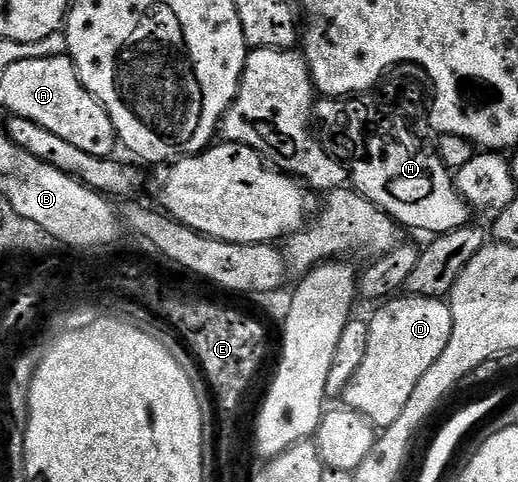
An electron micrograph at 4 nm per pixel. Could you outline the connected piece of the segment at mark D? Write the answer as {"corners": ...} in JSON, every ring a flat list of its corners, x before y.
{"corners":[[399,294,386,302,380,303,375,317,369,320,369,346,365,349,365,358,357,374,353,374,353,382,343,391,341,400,346,407,365,416,376,429,382,430,393,426,397,418,401,418,401,410,405,410,405,402,417,390,417,382,425,378,429,366,441,358,445,346,449,346,449,334,453,334,453,314,451,305,446,299,434,296,413,296]]}

